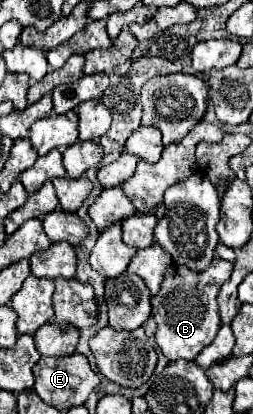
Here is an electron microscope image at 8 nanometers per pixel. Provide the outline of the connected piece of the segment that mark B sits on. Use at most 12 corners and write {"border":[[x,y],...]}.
{"border":[[177,264],[151,300],[169,362],[195,360],[221,328],[215,298],[233,264]]}

